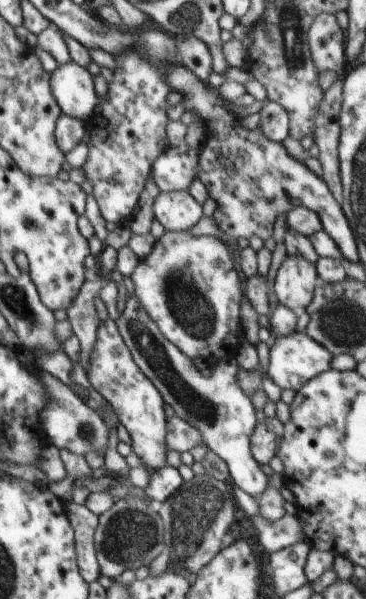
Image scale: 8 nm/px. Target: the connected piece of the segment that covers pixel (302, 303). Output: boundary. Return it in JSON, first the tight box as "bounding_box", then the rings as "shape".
{"bounding_box":[274,254,321,313],"shape":[[[288,254],[284,261],[282,261],[280,269],[278,269],[274,281],[274,289],[279,303],[282,303],[282,305],[288,307],[288,309],[300,313],[305,311],[306,307],[310,305],[310,301],[312,301],[312,297],[314,297],[314,289],[316,289],[320,283],[321,280],[314,263],[310,263],[306,257]]]}

